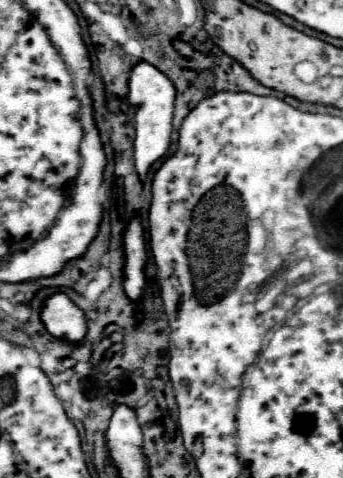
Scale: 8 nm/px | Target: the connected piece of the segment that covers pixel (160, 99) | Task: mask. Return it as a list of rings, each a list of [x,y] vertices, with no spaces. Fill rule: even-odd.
[[[147,62],[135,64],[129,76],[129,104],[135,108],[135,166],[139,180],[147,180],[149,168],[167,154],[171,144],[171,132],[173,132],[173,104],[175,104],[175,86],[171,80],[159,72],[155,66]]]

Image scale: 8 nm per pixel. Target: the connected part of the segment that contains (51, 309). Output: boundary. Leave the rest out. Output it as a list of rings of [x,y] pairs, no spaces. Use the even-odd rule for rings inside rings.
[[[55,292],[45,298],[39,318],[45,330],[69,344],[79,344],[87,334],[87,318],[79,306],[75,306],[65,292]]]

